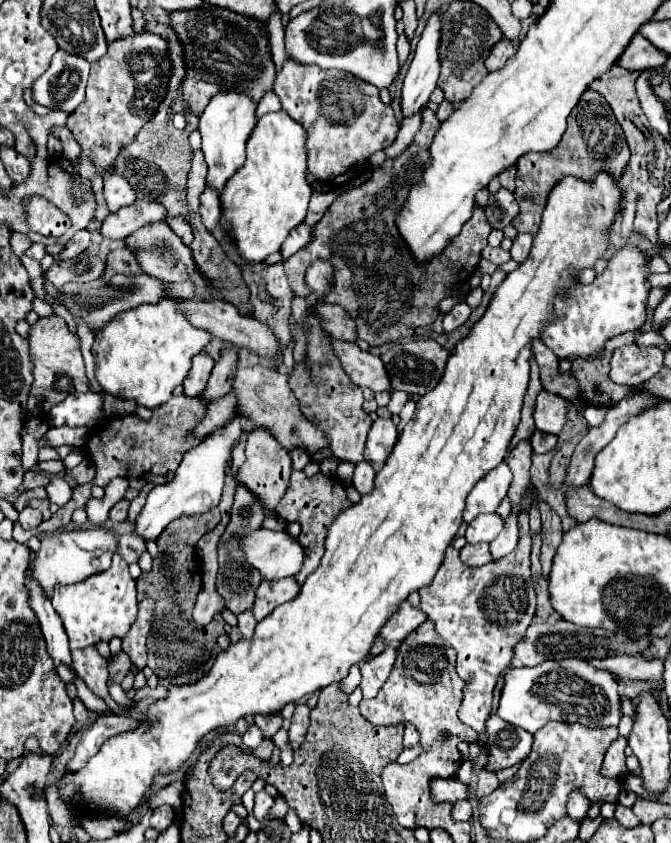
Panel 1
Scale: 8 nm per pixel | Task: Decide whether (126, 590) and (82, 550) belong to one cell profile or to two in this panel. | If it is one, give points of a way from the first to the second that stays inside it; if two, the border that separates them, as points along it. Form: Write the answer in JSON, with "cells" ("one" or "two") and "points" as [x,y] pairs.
{"cells":"two","points":[[51,600],[54,596],[55,588],[74,585],[80,581],[85,581],[92,575],[103,573],[110,569],[113,555],[117,553]]}

